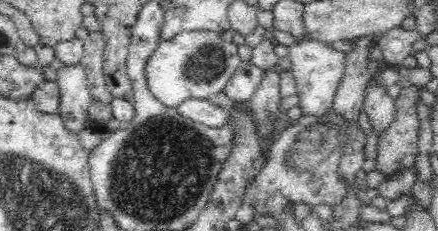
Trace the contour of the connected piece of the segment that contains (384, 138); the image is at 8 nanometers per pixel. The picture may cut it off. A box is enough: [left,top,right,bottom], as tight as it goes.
[373,86,418,178]

